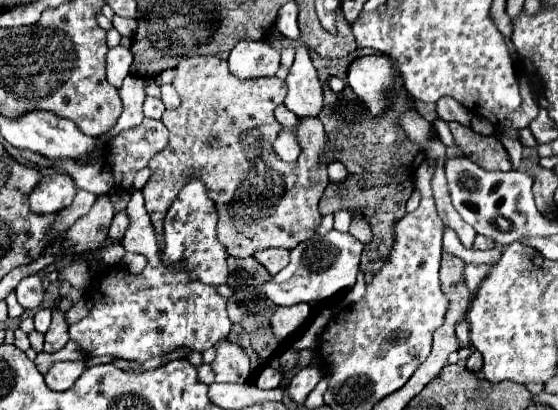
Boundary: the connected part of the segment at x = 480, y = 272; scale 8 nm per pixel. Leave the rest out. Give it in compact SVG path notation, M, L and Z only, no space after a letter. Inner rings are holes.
M464 264L464 272L462 272L462 276L464 276L464 284L466 284L466 288L470 290L470 296L474 296L474 292L476 292L478 286L480 286L480 282L488 276L490 268L492 268L490 264L486 264L486 266Z

